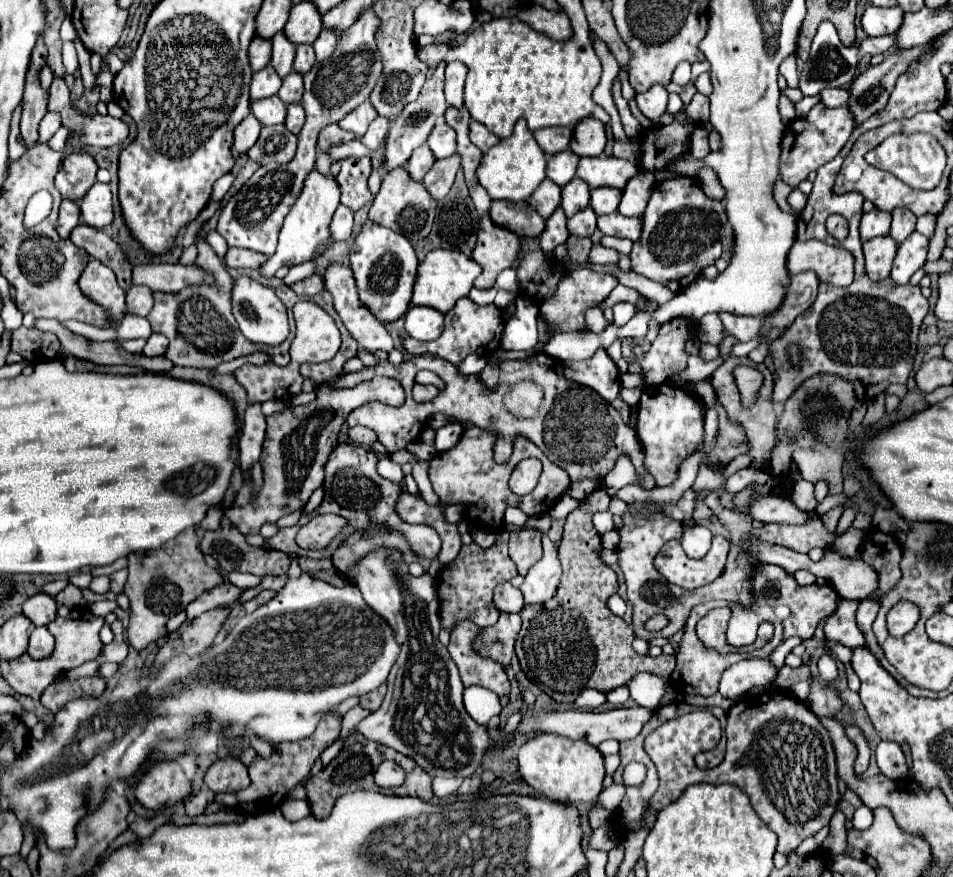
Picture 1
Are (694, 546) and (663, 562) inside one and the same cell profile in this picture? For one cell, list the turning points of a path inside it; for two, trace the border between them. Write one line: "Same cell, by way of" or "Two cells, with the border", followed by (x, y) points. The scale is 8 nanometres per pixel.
Two cells, with the border (681, 540), (682, 549), (684, 549), (688, 557), (701, 559), (710, 550), (713, 537)

